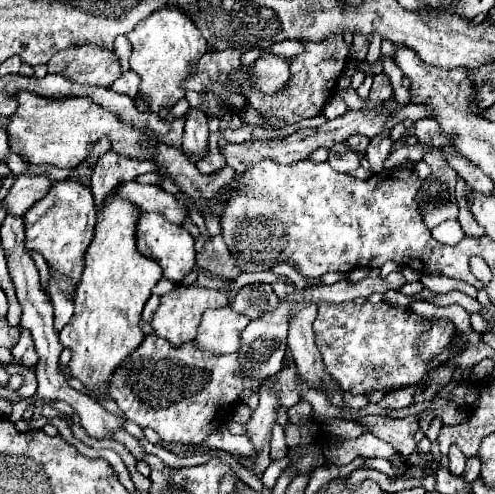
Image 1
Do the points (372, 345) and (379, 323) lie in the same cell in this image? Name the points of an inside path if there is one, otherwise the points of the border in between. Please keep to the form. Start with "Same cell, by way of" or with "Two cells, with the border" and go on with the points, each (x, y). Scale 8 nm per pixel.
Same cell, by way of (380, 335)

